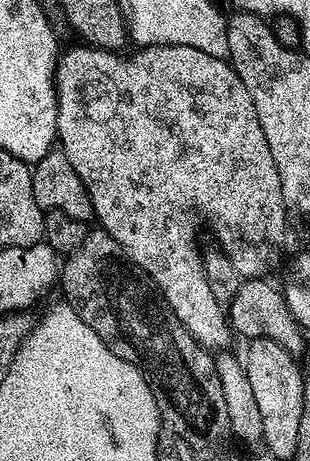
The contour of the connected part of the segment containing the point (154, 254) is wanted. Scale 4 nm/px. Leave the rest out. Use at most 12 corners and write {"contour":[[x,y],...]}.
{"contour":[[77,43],[57,144],[211,351],[198,225],[288,225],[256,103],[195,47]]}

